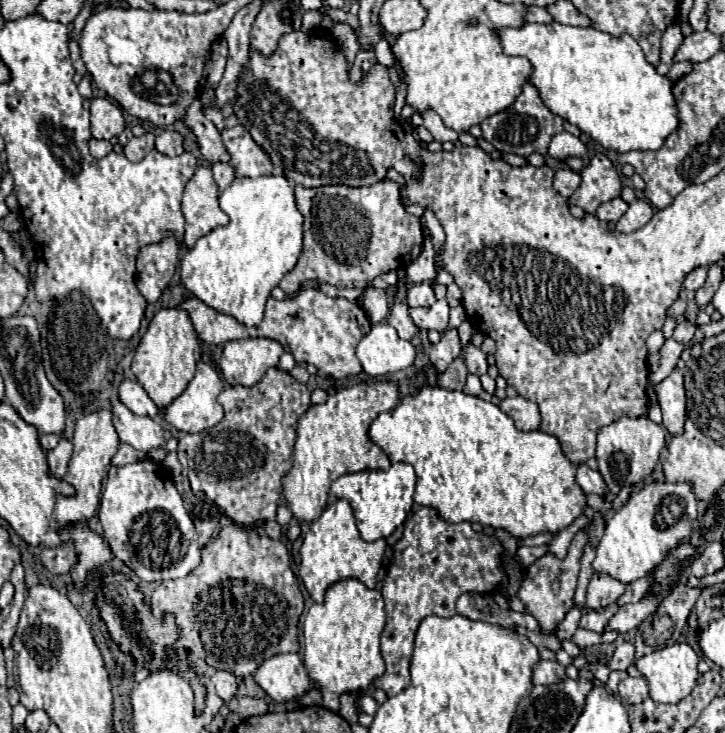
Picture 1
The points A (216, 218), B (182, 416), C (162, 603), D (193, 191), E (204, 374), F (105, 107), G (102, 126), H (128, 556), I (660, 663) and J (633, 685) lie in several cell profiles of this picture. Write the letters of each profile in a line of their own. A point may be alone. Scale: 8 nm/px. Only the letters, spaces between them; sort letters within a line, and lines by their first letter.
A D
B E
C
F G
H
I
J

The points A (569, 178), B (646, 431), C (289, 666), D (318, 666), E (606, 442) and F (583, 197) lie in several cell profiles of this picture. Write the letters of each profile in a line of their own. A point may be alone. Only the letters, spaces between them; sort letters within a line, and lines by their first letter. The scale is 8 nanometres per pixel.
A
B E
C
D
F

